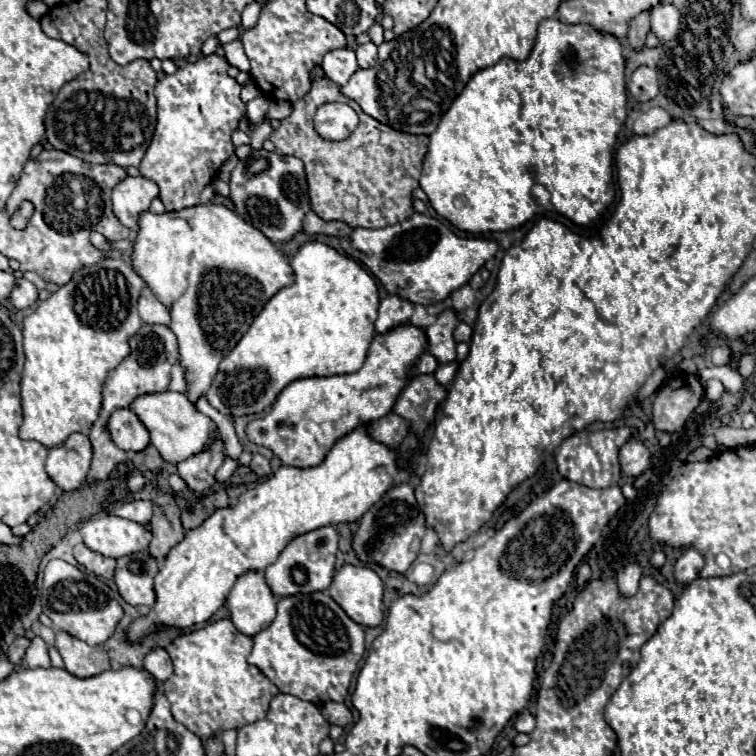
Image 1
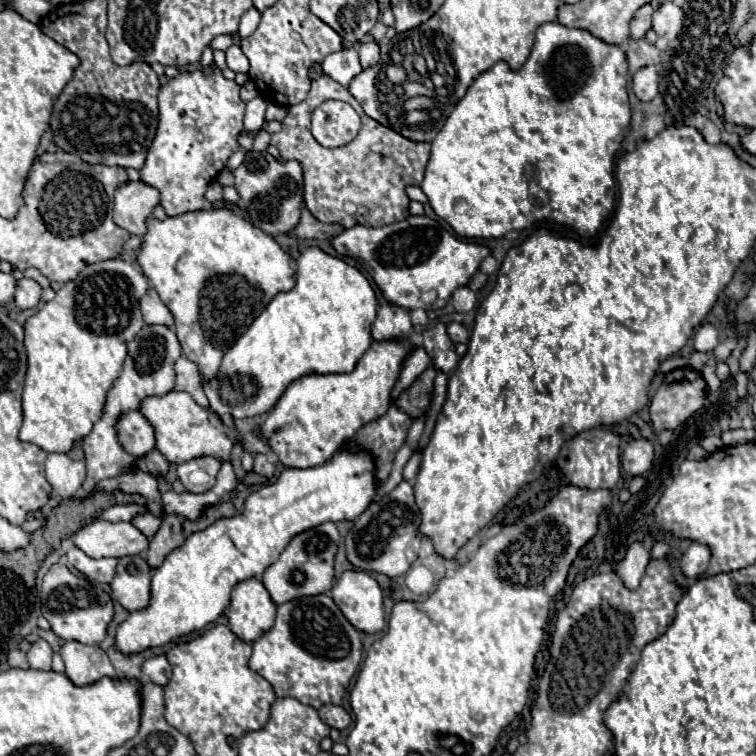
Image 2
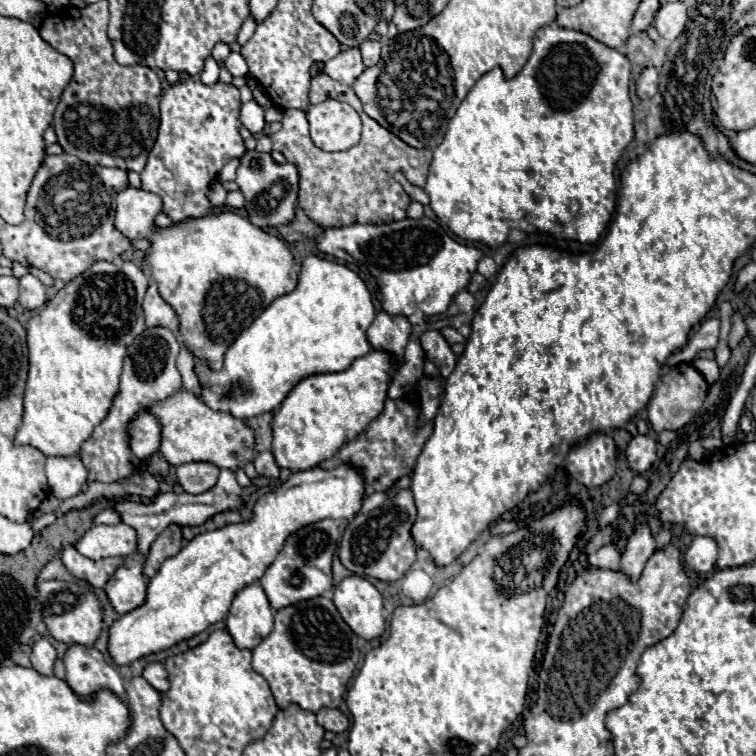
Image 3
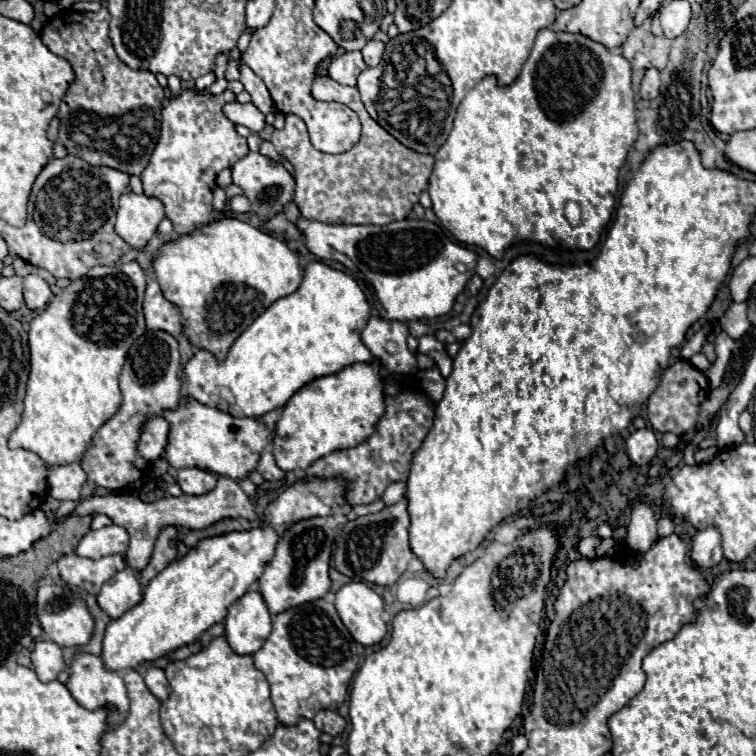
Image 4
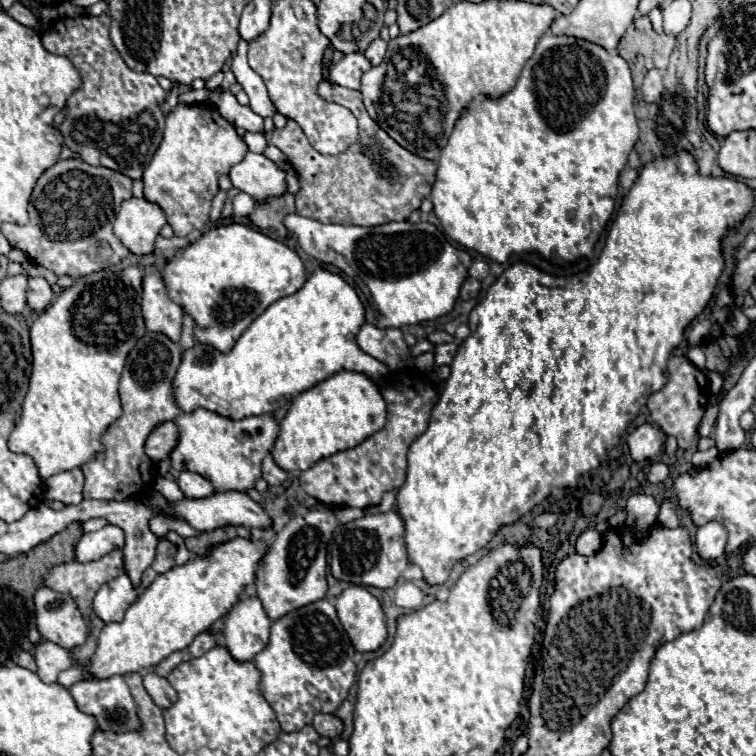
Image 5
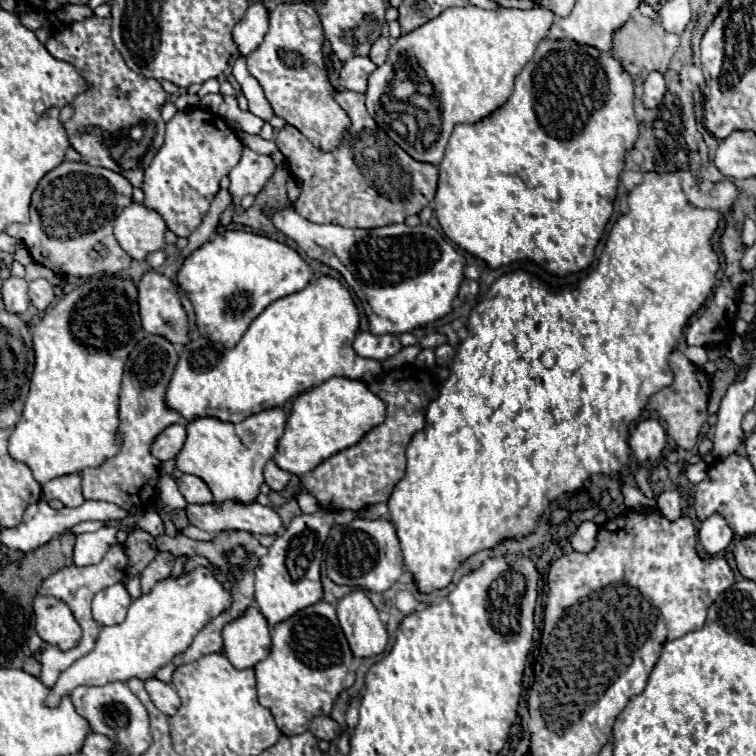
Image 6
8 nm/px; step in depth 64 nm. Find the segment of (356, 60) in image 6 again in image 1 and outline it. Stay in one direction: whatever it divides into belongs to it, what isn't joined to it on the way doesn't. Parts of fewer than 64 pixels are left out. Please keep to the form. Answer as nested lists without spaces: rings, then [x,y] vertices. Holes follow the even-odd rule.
[[[340,48],[340,50],[332,50],[324,56],[324,62],[322,62],[322,68],[324,68],[324,74],[344,86],[348,82],[348,78],[358,70],[358,62],[356,62],[356,52],[352,48]]]

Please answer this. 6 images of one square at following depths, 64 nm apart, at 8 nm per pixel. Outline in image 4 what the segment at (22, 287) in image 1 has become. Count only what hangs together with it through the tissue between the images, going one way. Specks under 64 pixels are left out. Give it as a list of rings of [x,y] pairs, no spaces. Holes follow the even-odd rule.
[[[30,274],[24,278],[24,300],[30,310],[42,310],[50,298],[50,286],[40,276]]]

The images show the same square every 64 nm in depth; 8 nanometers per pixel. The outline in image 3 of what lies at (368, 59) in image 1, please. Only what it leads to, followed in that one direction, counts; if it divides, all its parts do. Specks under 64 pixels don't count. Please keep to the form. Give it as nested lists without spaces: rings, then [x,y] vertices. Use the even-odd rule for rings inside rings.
[[[366,40],[366,42],[360,46],[364,66],[376,66],[376,64],[380,62],[380,50],[382,50],[382,44],[380,44],[380,42]]]

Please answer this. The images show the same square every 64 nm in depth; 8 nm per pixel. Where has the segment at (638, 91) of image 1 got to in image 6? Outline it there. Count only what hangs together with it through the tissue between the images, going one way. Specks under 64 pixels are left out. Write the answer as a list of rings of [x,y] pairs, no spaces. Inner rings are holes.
[[[652,72],[644,82],[644,96],[642,96],[644,106],[646,108],[658,108],[664,100],[664,94],[666,94],[664,76],[660,72]]]

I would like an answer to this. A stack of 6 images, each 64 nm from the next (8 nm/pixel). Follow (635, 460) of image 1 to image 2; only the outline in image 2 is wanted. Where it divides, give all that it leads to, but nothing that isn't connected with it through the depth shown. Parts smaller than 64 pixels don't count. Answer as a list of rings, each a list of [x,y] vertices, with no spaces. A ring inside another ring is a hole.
[[[646,438],[630,440],[622,454],[622,468],[630,476],[638,476],[638,474],[644,474],[646,470],[650,470],[652,460],[654,460],[654,446],[650,440],[646,440]]]

